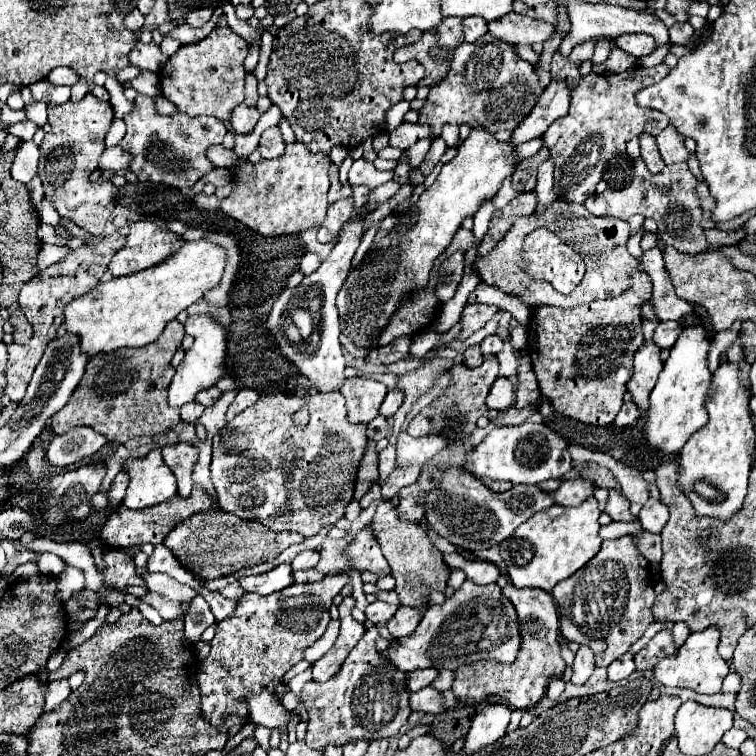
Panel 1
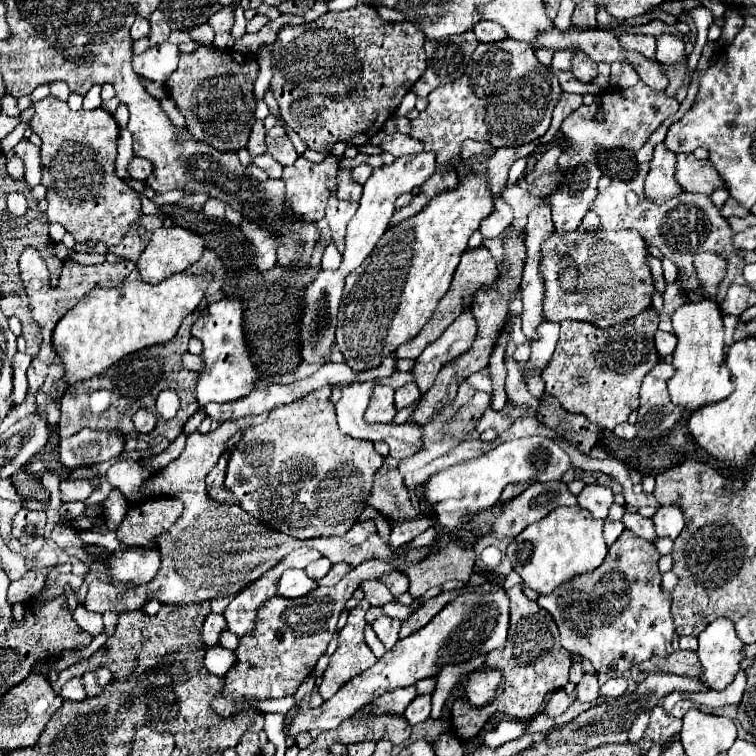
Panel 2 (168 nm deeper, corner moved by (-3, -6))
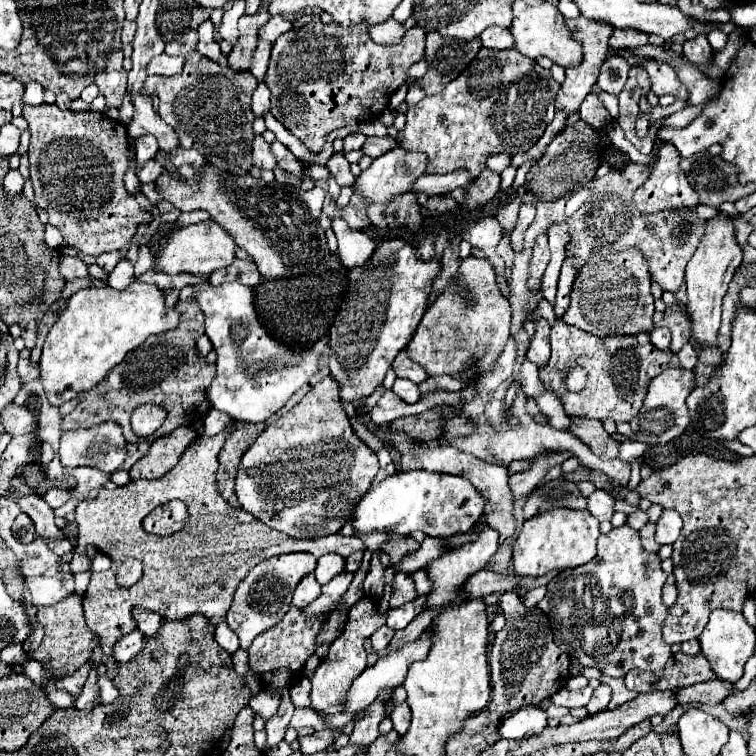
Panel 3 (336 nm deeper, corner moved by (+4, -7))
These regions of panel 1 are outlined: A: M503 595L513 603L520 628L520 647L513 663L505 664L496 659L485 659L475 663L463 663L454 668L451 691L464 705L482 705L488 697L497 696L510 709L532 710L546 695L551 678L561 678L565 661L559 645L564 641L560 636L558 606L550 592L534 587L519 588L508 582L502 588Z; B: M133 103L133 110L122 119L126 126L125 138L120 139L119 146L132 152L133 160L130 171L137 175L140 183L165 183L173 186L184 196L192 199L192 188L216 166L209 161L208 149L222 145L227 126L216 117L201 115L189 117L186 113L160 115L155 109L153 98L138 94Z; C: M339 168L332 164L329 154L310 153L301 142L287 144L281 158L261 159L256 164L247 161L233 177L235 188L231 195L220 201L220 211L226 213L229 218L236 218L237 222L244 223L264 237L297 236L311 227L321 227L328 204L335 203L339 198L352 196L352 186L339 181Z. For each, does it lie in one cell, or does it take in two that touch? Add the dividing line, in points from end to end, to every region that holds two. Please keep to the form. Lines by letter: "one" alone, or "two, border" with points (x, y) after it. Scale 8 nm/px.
A: one
B: one
C: two, border (331, 163), (327, 169), (329, 179), (328, 203)

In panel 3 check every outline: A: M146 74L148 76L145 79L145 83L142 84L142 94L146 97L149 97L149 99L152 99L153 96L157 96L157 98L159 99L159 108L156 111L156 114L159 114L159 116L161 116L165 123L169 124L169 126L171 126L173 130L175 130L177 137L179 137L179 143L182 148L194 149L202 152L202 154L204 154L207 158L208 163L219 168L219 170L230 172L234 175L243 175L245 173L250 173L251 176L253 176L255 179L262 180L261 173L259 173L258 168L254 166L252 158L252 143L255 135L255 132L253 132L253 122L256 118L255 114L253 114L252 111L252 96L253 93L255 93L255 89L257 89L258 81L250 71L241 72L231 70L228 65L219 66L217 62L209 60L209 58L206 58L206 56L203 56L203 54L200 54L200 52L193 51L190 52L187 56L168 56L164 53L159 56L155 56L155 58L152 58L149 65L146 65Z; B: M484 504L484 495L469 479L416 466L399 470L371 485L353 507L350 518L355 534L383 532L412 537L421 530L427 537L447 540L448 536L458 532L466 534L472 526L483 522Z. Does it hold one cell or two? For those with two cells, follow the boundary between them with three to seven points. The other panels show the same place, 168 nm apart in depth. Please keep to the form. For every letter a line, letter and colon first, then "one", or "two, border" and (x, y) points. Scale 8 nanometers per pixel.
A: two, border (186, 56), (183, 68), (179, 73), (174, 75), (148, 75)
B: one

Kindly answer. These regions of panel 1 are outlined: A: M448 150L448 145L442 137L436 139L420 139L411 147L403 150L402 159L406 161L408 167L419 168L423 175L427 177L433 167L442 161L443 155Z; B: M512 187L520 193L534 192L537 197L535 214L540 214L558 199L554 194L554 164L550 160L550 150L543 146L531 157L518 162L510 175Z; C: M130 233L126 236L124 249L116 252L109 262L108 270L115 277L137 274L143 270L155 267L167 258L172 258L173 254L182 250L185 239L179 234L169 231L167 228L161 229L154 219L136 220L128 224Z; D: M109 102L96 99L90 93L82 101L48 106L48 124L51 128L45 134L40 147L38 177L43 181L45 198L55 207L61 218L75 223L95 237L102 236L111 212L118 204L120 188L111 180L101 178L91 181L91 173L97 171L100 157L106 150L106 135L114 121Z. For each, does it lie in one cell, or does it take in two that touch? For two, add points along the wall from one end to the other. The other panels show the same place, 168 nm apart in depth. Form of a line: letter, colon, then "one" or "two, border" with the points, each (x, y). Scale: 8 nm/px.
A: two, border (432, 140), (426, 155), (418, 165), (419, 167)
B: two, border (549, 160), (545, 160), (536, 170), (534, 191)
C: one
D: one

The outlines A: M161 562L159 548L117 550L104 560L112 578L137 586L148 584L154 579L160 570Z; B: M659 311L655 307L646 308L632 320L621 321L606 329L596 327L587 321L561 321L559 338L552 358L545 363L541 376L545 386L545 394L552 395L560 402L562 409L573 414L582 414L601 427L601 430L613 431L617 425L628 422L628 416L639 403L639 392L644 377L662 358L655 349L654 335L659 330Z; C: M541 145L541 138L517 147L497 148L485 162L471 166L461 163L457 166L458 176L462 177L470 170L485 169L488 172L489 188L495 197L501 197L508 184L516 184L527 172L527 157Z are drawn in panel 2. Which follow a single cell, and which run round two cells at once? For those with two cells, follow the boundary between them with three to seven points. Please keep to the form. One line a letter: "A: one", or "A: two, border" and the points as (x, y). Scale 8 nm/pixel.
A: one
B: one
C: two, border (525, 158), (519, 158), (509, 168), (507, 178), (509, 183)

